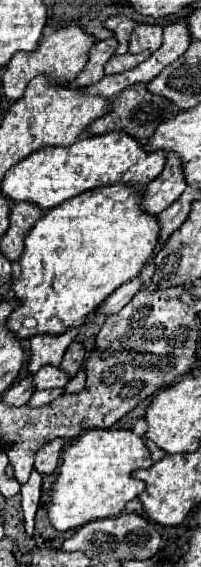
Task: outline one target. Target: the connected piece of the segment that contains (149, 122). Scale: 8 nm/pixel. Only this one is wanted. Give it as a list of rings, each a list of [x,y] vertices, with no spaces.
[[[136,84],[136,86],[128,88],[128,90],[124,90],[122,94],[118,94],[116,98],[112,98],[110,110],[108,110],[104,116],[96,118],[96,120],[86,128],[86,132],[88,132],[90,136],[98,136],[98,134],[120,132],[120,130],[122,130],[122,132],[126,132],[128,136],[136,138],[136,140],[142,144],[142,142],[146,142],[146,140],[152,136],[152,132],[156,130],[156,126],[158,126],[160,122],[164,122],[164,120],[168,120],[168,118],[174,118],[178,112],[180,112],[180,108],[176,108],[176,106],[174,106],[172,102],[168,102],[166,98],[156,96],[156,94],[150,94],[150,92],[146,90],[146,84]]]

